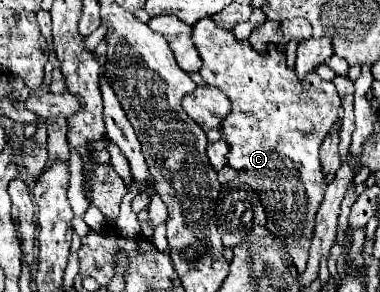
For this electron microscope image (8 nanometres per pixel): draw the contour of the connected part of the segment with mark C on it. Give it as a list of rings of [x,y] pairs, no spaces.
[[[210,16],[198,20],[192,26],[192,42],[198,48],[198,54],[202,58],[200,76],[208,86],[222,90],[232,102],[232,110],[222,120],[222,126],[220,126],[222,138],[230,144],[226,164],[236,168],[238,178],[258,192],[260,202],[268,216],[266,228],[286,244],[294,266],[298,268],[298,273],[301,275],[308,260],[314,216],[326,190],[324,174],[318,160],[318,148],[324,142],[328,130],[338,120],[340,96],[332,82],[318,78],[314,72],[306,74],[306,78],[300,84],[300,78],[296,76],[294,68],[288,68],[286,54],[282,50],[278,50],[274,44],[268,44],[268,52],[260,54],[252,48],[250,40],[238,40],[232,30],[220,28],[218,24],[214,24]]]

